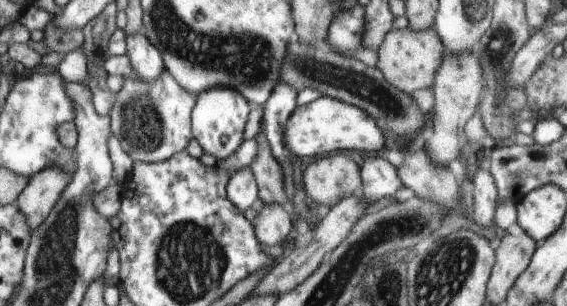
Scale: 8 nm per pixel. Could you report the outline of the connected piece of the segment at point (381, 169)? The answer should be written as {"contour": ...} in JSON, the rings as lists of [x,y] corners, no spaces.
{"contour":[[[365,158],[365,189],[362,189],[361,197],[368,205],[383,199],[384,196],[395,198],[397,189],[401,187],[397,172],[387,158]]]}

